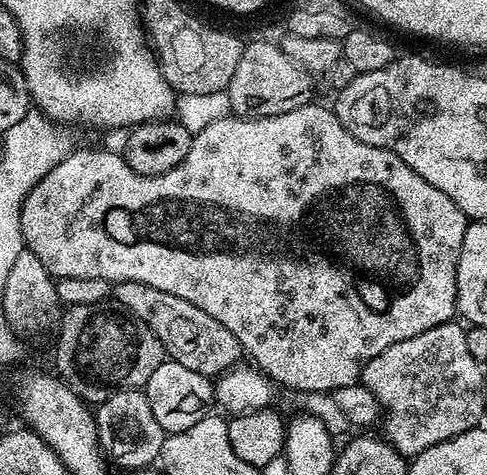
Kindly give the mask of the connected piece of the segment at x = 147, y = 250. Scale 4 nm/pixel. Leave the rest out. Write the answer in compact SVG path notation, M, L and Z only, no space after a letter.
M314 106L259 119L231 117L212 121L208 129L194 136L188 157L163 175L138 175L119 152L117 155L114 151L75 149L28 192L22 203L20 229L25 250L34 253L55 280L100 277L111 285L140 281L204 309L208 317L216 317L216 321L240 341L243 352L255 359L257 370L277 386L279 383L290 391L332 393L344 385L357 383L365 360L376 357L388 345L396 345L396 341L408 341L408 337L416 337L416 333L424 333L455 318L458 309L456 261L460 261L460 245L464 243L468 216L452 197L440 193L436 185L428 185L420 173L408 169L399 155L352 137L329 106Z

